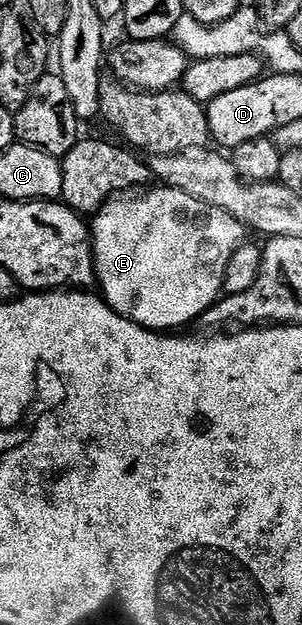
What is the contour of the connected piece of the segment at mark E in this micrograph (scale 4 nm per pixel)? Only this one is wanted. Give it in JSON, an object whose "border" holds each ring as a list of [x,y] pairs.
{"border":[[[153,186],[148,190],[142,191],[140,194],[118,195],[116,198],[107,201],[92,217],[91,235],[93,237],[93,264],[97,267],[96,283],[99,285],[99,288],[101,284],[102,290],[100,289],[100,291],[103,293],[104,300],[106,300],[120,316],[144,328],[152,328],[154,330],[181,330],[184,329],[181,328],[184,324],[189,324],[192,320],[194,320],[194,322],[200,321],[201,316],[208,308],[217,303],[225,287],[227,262],[231,262],[231,254],[235,254],[235,250],[246,239],[245,232],[247,233],[247,228],[230,209],[229,213],[225,208],[217,208],[221,206],[218,206],[216,203],[210,202],[205,198],[200,200],[201,198],[200,195],[192,192],[184,192],[182,188]]]}

